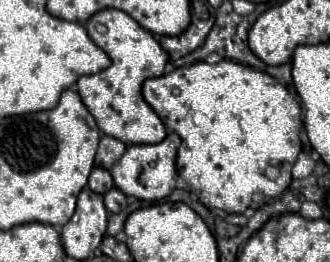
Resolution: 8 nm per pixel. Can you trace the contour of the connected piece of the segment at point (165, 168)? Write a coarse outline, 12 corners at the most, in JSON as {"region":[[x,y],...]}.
{"region":[[180,136],[132,144],[110,170],[138,200],[162,200],[176,184]]}

